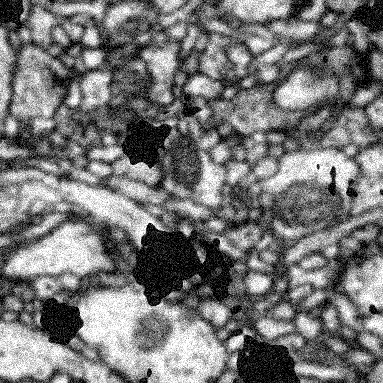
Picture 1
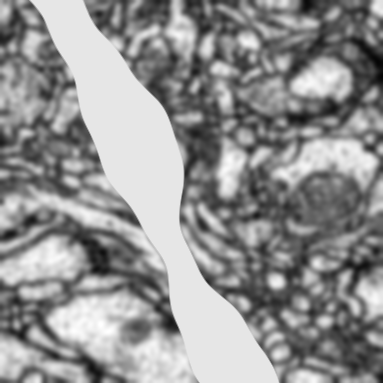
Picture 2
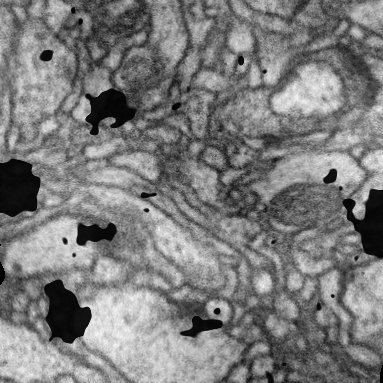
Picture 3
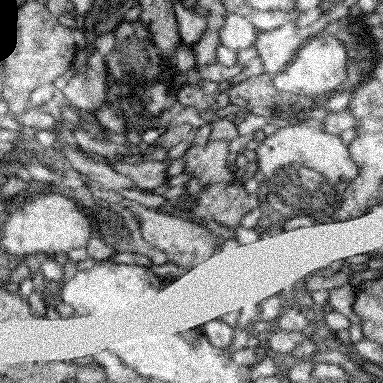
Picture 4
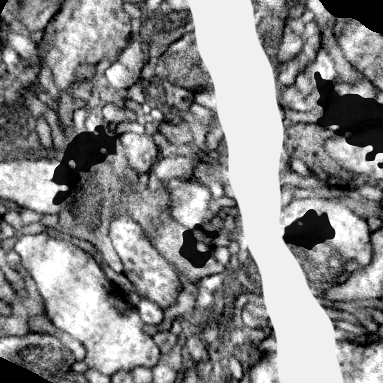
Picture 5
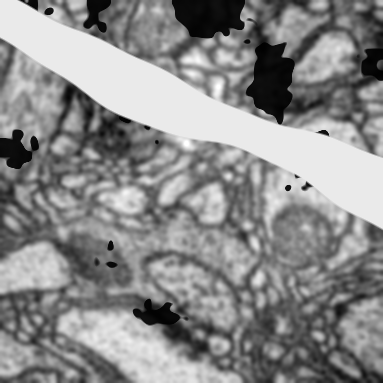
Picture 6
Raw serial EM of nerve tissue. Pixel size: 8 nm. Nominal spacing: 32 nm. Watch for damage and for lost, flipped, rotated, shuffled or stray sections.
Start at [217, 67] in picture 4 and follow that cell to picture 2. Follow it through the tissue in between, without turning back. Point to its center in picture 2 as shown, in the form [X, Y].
[219, 69]

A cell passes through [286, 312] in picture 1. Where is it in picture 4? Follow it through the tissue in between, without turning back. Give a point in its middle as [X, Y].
[291, 319]

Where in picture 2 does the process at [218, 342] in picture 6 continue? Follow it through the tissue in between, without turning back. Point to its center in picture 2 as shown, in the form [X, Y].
[240, 302]

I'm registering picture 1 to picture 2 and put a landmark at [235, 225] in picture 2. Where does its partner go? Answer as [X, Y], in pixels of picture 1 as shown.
[224, 230]

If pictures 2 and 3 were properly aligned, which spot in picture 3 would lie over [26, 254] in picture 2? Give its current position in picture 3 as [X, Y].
[38, 236]

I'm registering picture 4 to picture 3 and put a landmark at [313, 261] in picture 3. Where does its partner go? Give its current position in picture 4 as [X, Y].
[323, 279]

